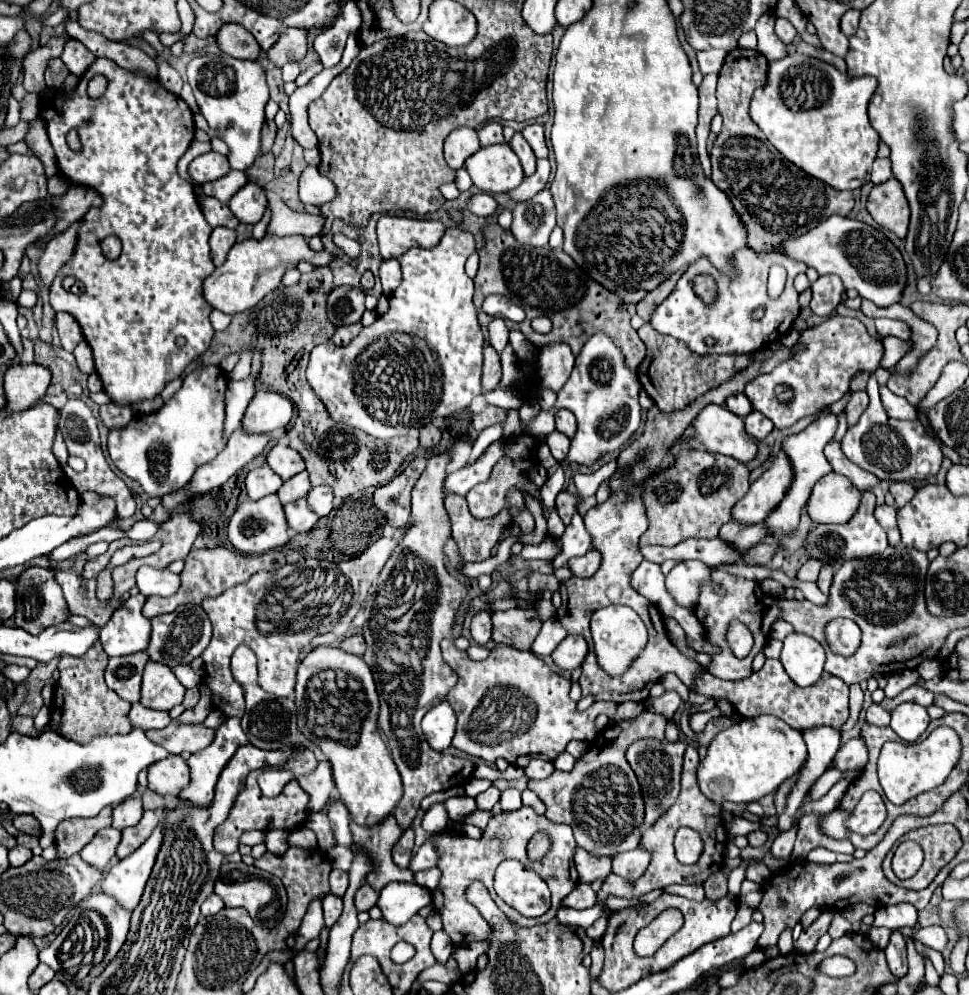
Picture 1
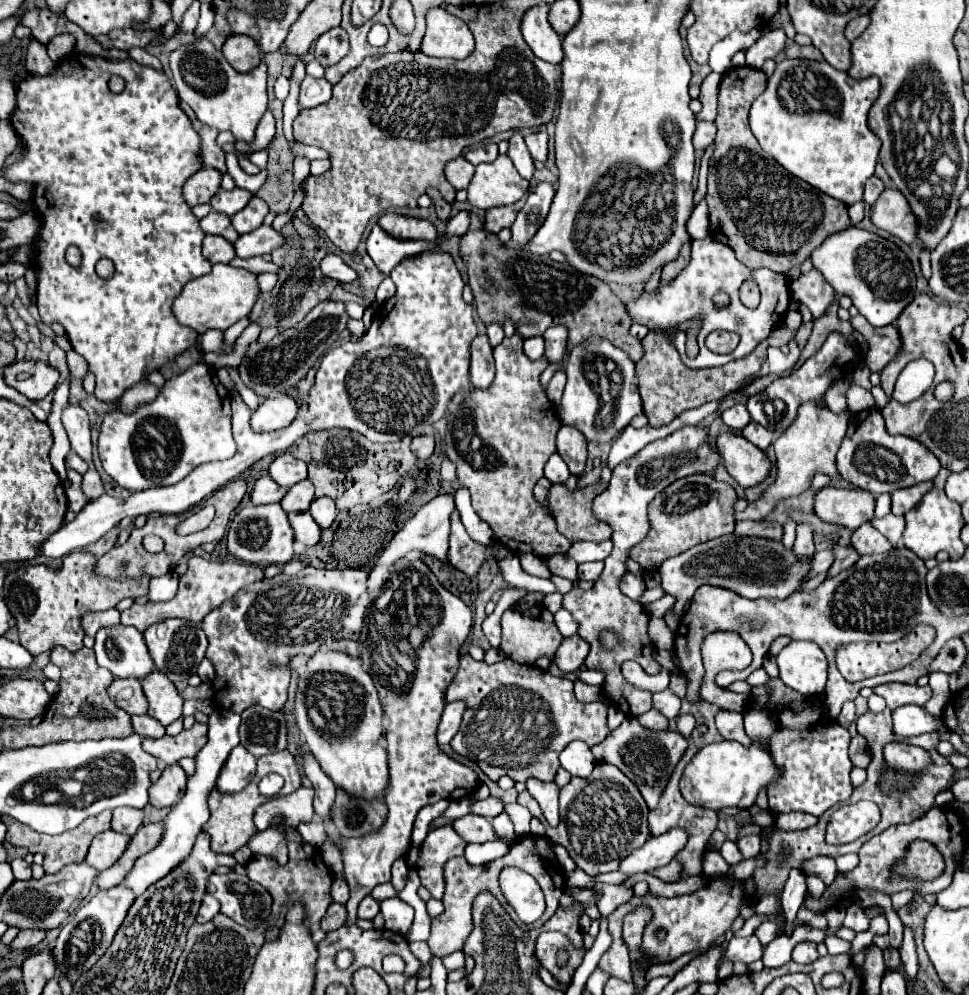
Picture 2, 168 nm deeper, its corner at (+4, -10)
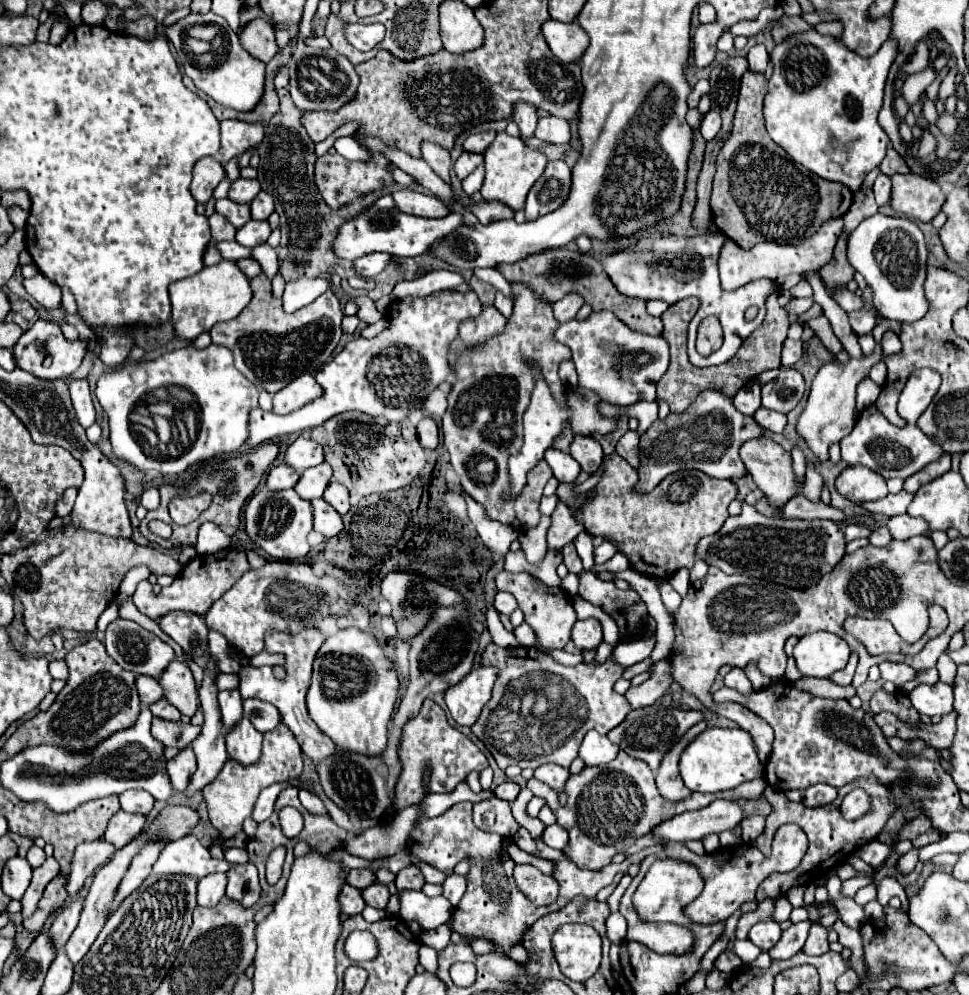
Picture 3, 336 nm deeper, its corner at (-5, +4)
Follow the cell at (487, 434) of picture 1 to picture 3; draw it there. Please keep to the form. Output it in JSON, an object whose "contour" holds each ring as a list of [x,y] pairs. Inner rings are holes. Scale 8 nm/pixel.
{"contour":[[[592,311],[584,321],[562,323],[554,337],[572,349],[578,371],[578,385],[602,395],[614,405],[632,405],[634,401],[654,401],[656,383],[668,369],[670,349],[662,335],[632,331],[610,311]]]}

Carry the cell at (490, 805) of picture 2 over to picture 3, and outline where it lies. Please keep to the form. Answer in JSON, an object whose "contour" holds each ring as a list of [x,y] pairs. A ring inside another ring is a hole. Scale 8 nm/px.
{"contour":[[[506,781],[506,783],[498,785],[498,787],[494,789],[494,793],[496,793],[500,799],[512,803],[512,801],[518,797],[518,793],[520,793],[520,785],[516,785],[514,781]]]}

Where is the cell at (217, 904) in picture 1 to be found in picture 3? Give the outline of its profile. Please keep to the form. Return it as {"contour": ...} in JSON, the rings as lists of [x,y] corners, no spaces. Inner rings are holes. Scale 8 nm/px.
{"contour":[[[214,873],[210,877],[202,877],[198,881],[198,895],[196,901],[202,907],[214,907],[226,891],[226,875],[224,873]]]}

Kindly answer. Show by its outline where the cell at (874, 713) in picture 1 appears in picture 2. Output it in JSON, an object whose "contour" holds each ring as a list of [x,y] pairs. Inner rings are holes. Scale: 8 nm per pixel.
{"contour":[[[885,683],[873,689],[877,695],[881,695],[887,701],[887,707],[893,711],[901,705],[919,705],[923,707],[931,697],[933,689],[929,685],[903,685],[903,683]]]}

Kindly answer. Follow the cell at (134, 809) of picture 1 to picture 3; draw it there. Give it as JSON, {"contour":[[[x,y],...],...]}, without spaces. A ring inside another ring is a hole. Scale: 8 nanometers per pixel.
{"contour":[[[126,791],[120,795],[120,807],[126,811],[126,813],[142,813],[142,815],[148,815],[152,811],[152,805],[154,805],[154,797],[146,791]]]}

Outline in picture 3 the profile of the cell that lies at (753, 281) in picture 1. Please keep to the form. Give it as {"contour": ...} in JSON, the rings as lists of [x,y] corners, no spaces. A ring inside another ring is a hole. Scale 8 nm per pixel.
{"contour":[[[652,231],[652,233],[646,233],[644,237],[640,237],[636,245],[614,249],[612,253],[608,253],[606,257],[600,259],[602,267],[606,269],[612,283],[616,285],[616,289],[622,295],[640,297],[644,301],[664,299],[670,305],[680,299],[686,299],[686,297],[698,297],[702,301],[702,305],[700,305],[698,313],[694,315],[690,329],[688,329],[688,355],[690,355],[690,363],[696,367],[722,365],[728,359],[732,359],[736,355],[738,347],[742,345],[742,341],[762,323],[764,313],[766,313],[764,301],[766,301],[768,293],[774,291],[770,279],[758,279],[736,291],[724,293],[720,287],[720,279],[718,279],[718,255],[720,255],[724,241],[726,241],[726,237],[722,233],[704,233],[700,237],[678,237],[678,235],[670,235],[670,233]],[[748,307],[758,307],[758,315],[752,321],[748,321],[744,317]],[[710,315],[718,317],[718,321],[722,325],[724,345],[722,345],[722,349],[704,357],[696,351],[696,331],[698,331],[700,321]]]}

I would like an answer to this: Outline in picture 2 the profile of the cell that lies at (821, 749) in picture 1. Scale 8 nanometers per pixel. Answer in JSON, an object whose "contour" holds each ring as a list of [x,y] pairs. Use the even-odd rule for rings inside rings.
{"contour":[[[791,869],[789,879],[787,879],[787,883],[783,887],[783,893],[781,893],[781,903],[783,903],[783,911],[785,911],[785,919],[787,919],[787,925],[785,925],[787,935],[791,935],[793,929],[795,929],[797,911],[803,903],[805,891],[807,891],[805,875],[799,869]]]}

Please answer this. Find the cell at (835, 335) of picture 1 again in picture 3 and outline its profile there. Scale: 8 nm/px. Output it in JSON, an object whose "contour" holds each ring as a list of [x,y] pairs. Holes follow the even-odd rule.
{"contour":[[[784,369],[774,381],[762,387],[762,407],[790,413],[804,395],[804,377],[796,369]]]}

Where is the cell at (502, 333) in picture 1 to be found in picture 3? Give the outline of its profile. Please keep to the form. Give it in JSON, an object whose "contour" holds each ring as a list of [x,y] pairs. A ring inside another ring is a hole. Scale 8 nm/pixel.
{"contour":[[[496,293],[496,301],[494,301],[494,307],[504,315],[504,317],[510,317],[510,313],[512,313],[512,299],[508,297],[508,295],[504,295],[504,293]]]}

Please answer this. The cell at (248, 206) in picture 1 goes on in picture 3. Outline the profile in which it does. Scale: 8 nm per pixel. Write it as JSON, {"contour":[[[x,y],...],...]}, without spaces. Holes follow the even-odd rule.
{"contour":[[[260,191],[256,195],[256,199],[250,203],[250,207],[252,207],[252,219],[266,221],[272,215],[272,211],[274,211],[274,201],[272,201],[272,197],[268,193]]]}

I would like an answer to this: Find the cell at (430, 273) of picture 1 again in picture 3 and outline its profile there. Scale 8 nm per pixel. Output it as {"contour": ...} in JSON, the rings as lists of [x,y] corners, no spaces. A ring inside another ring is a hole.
{"contour":[[[448,289],[428,297],[406,297],[394,301],[388,311],[392,325],[386,333],[382,331],[374,339],[360,337],[350,341],[316,373],[316,381],[324,389],[322,397],[284,417],[278,417],[272,411],[254,409],[250,413],[250,437],[246,445],[252,449],[286,433],[314,429],[330,417],[346,411],[362,411],[372,417],[402,421],[412,409],[420,409],[424,395],[434,391],[448,379],[448,375],[452,375],[452,367],[448,363],[450,341],[458,335],[460,321],[476,317],[480,311],[482,303],[476,293],[452,293]]]}

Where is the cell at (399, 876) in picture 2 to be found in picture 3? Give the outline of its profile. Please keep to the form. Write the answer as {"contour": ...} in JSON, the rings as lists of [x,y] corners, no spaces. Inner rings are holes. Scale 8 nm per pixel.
{"contour":[[[410,865],[396,875],[398,891],[420,891],[424,883],[426,883],[424,875],[420,873],[420,869],[416,865]]]}

